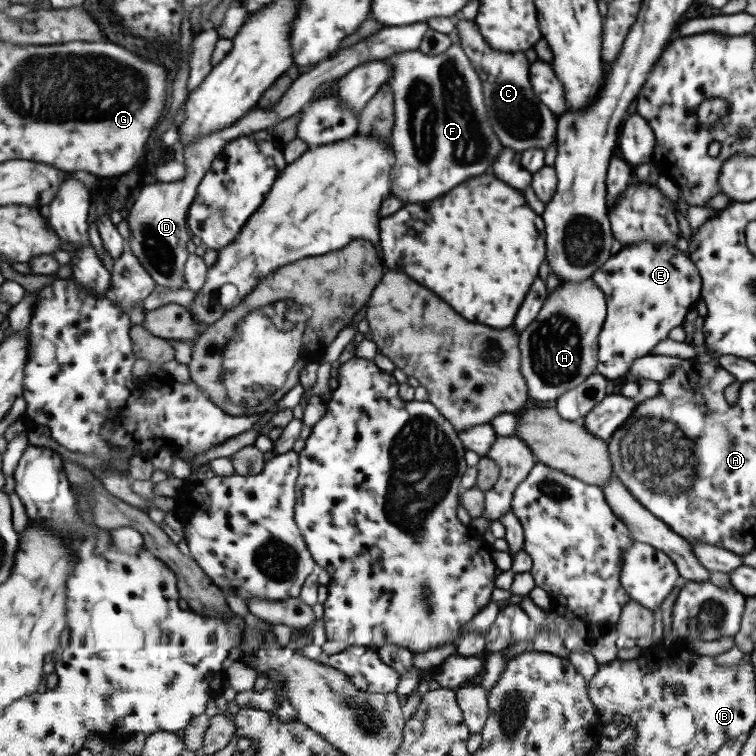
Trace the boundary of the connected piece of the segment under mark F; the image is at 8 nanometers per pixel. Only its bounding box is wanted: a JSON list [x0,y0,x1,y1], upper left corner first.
[385,42,504,206]

